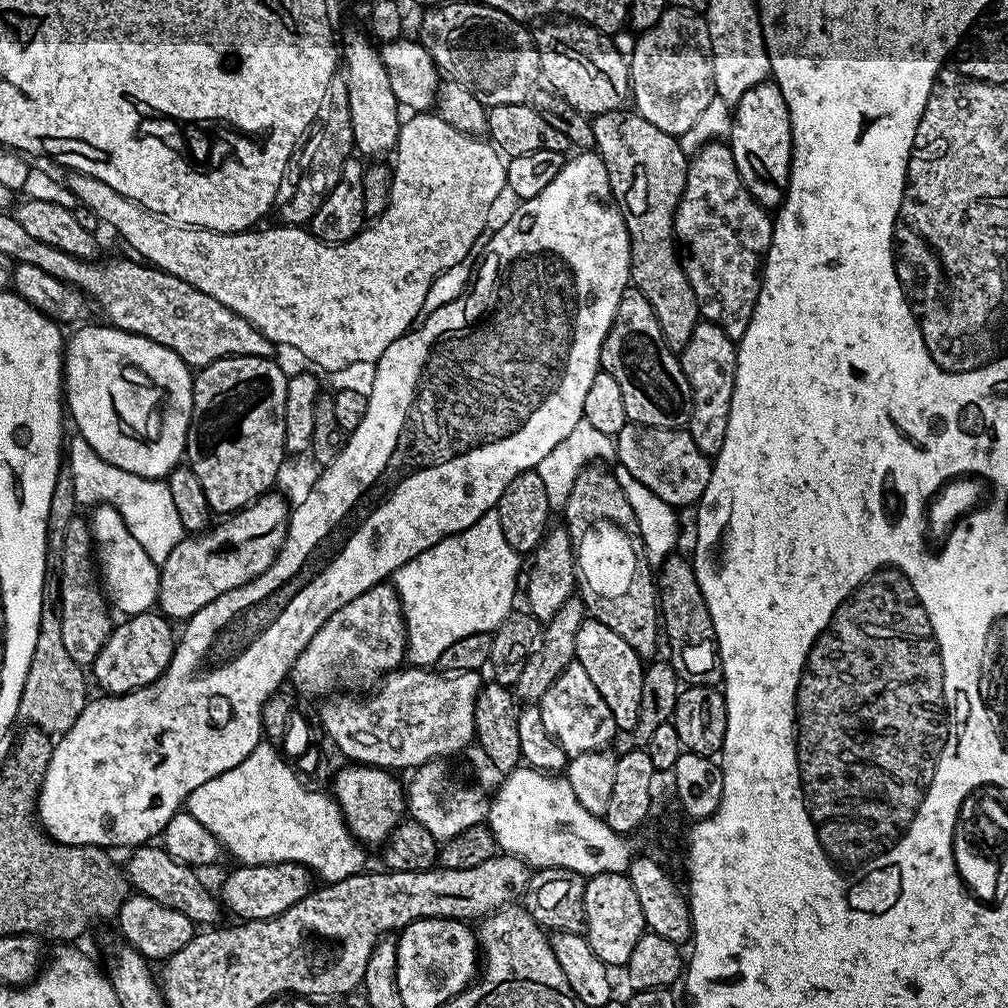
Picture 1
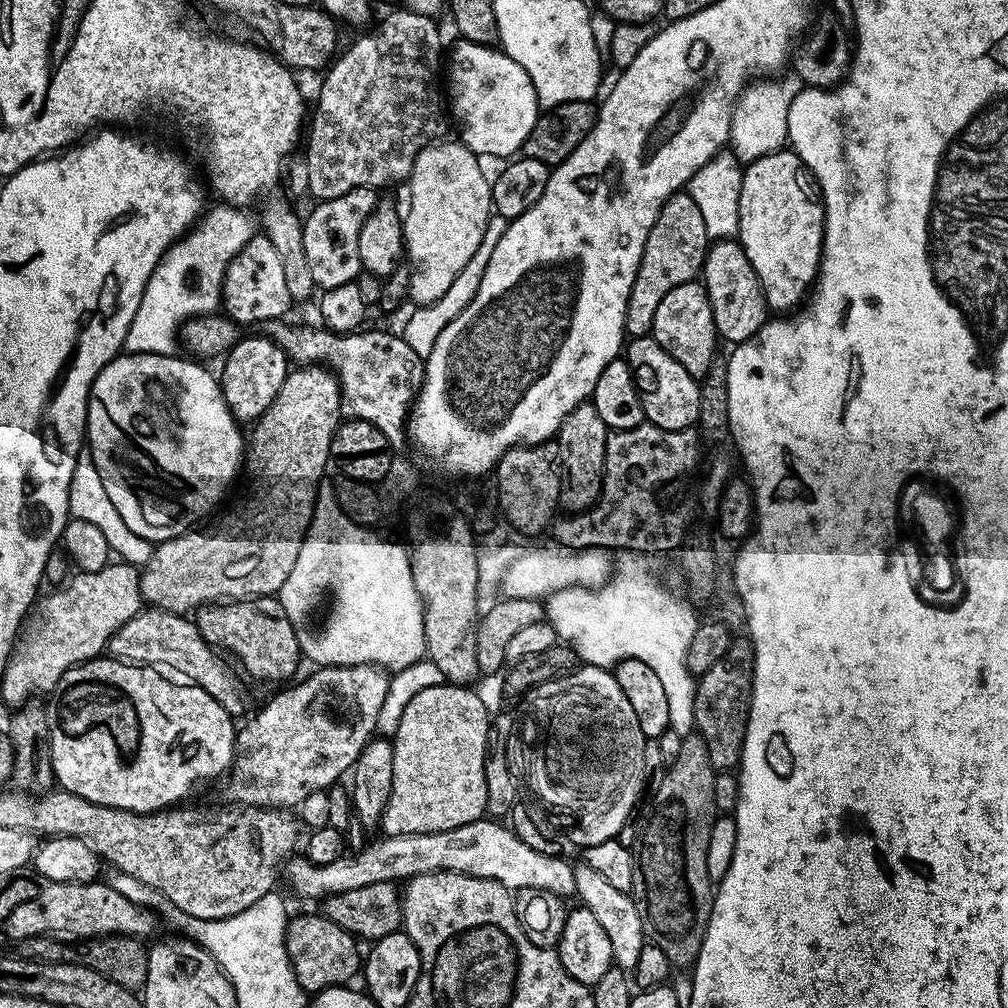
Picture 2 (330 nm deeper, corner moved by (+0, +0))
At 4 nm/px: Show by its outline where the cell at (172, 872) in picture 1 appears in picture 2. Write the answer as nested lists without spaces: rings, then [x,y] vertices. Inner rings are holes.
[[[322,914],[291,917],[288,932],[284,935],[292,969],[305,993],[315,994],[324,988],[347,985],[357,979],[362,968],[362,952],[356,949],[357,937],[339,928]]]

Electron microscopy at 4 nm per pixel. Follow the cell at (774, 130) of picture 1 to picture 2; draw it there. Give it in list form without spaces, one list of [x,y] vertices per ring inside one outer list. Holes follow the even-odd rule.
[[[781,150],[774,154],[766,154],[762,158],[751,161],[744,168],[744,177],[742,178],[742,190],[738,198],[738,214],[740,215],[740,231],[738,239],[746,250],[746,258],[750,258],[750,266],[754,266],[754,274],[758,274],[758,282],[764,291],[764,301],[769,309],[776,314],[788,314],[793,310],[799,309],[805,303],[810,289],[816,283],[816,274],[820,270],[820,257],[824,254],[824,202],[814,183],[809,171],[804,167],[798,153],[791,150]]]

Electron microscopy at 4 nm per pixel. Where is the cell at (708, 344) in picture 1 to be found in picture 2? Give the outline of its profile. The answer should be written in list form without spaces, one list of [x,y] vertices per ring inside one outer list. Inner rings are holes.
[[[699,279],[674,286],[674,290],[662,298],[654,314],[650,335],[658,342],[658,346],[662,346],[662,350],[666,350],[666,354],[670,354],[670,358],[674,358],[674,362],[678,362],[678,366],[682,366],[682,370],[686,370],[686,374],[704,377],[706,370],[710,370],[710,362],[714,362],[718,354],[718,337],[710,298]]]

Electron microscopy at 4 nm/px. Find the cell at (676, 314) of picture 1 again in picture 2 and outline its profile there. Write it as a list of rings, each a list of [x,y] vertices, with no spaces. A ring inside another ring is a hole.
[[[686,190],[674,193],[662,206],[642,250],[624,319],[624,331],[629,337],[647,336],[651,333],[654,314],[658,311],[662,298],[666,298],[666,294],[670,294],[674,286],[682,286],[682,282],[690,282],[701,275],[709,247],[706,221],[702,219],[694,198],[690,198]]]

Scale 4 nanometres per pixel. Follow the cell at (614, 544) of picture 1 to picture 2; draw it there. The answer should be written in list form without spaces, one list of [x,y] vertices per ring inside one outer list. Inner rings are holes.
[[[591,402],[579,404],[562,422],[558,433],[560,445],[560,508],[569,513],[587,512],[597,500],[604,485],[604,459],[610,429],[602,422]]]

